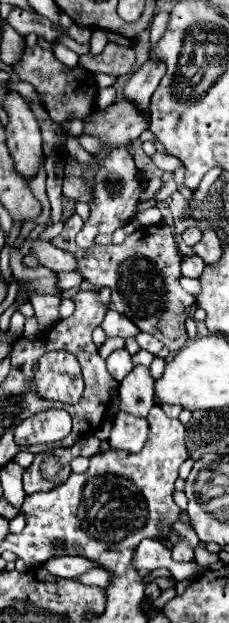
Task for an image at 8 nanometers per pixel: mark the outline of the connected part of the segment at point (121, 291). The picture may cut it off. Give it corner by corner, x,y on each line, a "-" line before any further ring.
74,214
64,225
62,233
52,239
56,247
72,251
78,257
78,271
96,287
110,287
112,299
110,309
126,315
132,319
140,331
162,335
158,329
160,313
174,311
184,313
194,305
194,297
180,287
180,255
176,253
176,243
172,235
172,227
168,225
152,225
136,229
134,233
126,235
124,243
114,245
94,245
90,249
79,249
75,238
83,227
84,221

